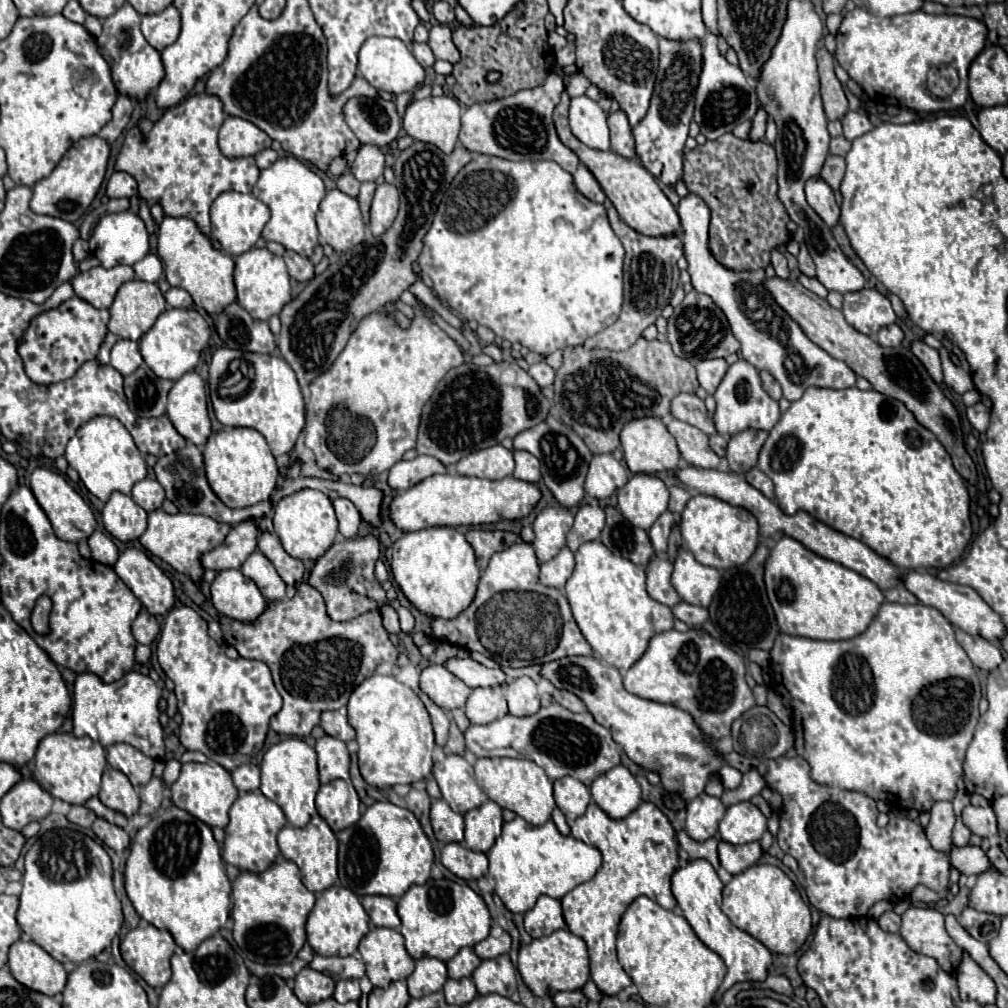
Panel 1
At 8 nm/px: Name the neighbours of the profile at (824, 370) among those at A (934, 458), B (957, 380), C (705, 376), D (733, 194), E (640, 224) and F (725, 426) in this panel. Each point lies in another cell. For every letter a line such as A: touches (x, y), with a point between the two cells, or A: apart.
A: touches (822, 387)
B: apart
C: apart
D: touches (708, 239)
E: touches (679, 220)
F: touches (749, 363)

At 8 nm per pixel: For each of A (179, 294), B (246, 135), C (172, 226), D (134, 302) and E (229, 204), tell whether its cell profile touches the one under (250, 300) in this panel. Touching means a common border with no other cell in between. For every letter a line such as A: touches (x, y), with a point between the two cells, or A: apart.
A: apart
B: apart
C: touches (233, 279)
D: apart
E: touches (244, 251)

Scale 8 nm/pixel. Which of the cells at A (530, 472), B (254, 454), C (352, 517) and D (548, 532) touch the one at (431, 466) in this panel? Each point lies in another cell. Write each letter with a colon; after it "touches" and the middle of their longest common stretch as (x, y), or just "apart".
A: apart
B: apart
C: apart
D: apart

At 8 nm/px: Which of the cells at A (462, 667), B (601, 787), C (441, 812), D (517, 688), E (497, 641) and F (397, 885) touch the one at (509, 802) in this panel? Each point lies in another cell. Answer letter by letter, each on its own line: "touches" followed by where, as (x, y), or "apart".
A: apart
B: apart
C: apart
D: apart
E: apart
F: apart

